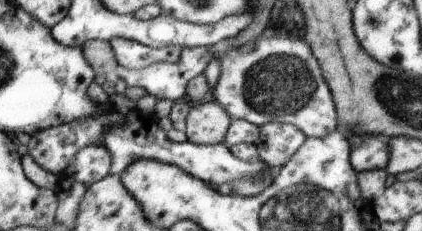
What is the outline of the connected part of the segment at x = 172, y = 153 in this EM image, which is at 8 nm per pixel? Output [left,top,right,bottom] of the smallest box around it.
[99,108,266,188]

